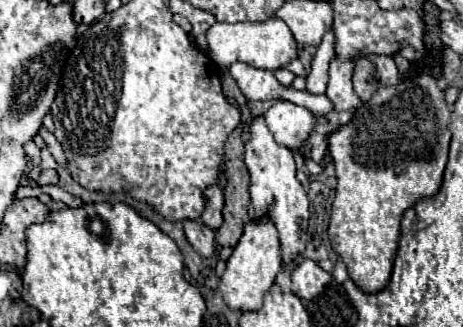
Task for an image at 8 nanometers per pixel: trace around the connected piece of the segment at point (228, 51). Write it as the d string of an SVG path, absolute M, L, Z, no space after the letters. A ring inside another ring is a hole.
M269 18L263 22L237 22L237 24L225 24L225 22L215 22L207 30L207 44L209 44L209 54L211 58L221 66L229 66L231 62L239 60L245 62L253 68L263 68L263 70L279 70L285 68L291 60L299 58L301 46L293 38L289 26L281 18Z

